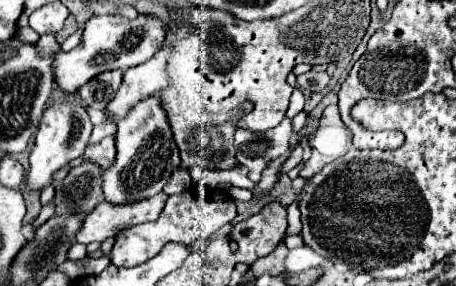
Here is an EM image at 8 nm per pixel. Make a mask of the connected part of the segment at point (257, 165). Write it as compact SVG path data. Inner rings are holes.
M284 119L280 125L264 131L264 133L256 133L250 129L236 129L236 159L240 165L244 165L248 169L248 177L258 183L260 181L260 173L264 171L264 167L272 161L278 159L280 155L288 155L290 153L290 141L296 137L294 127L292 127L292 119Z

